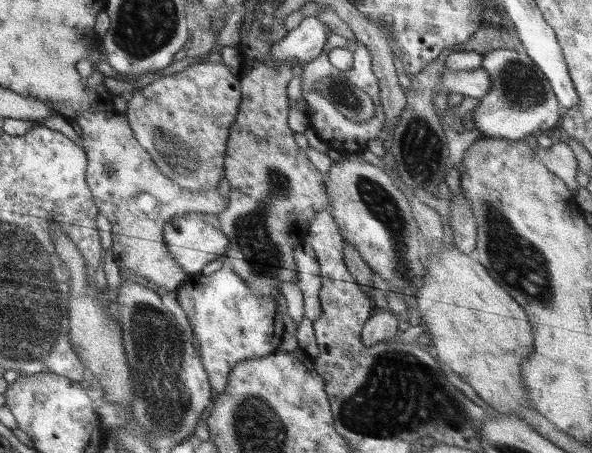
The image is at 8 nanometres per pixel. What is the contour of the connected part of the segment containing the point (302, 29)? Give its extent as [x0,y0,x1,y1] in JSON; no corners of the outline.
[272,17,331,63]

